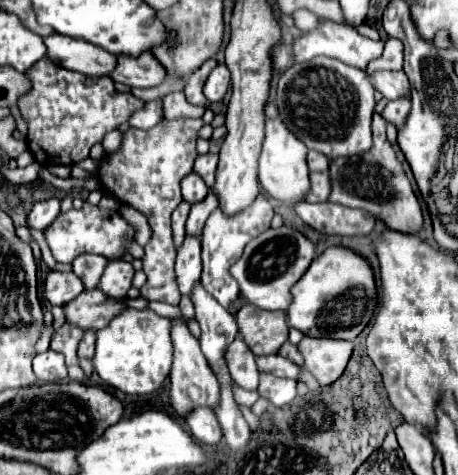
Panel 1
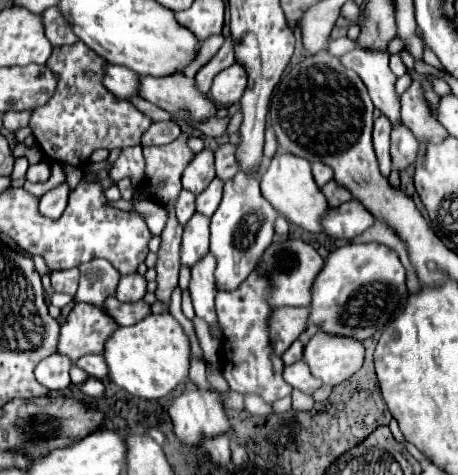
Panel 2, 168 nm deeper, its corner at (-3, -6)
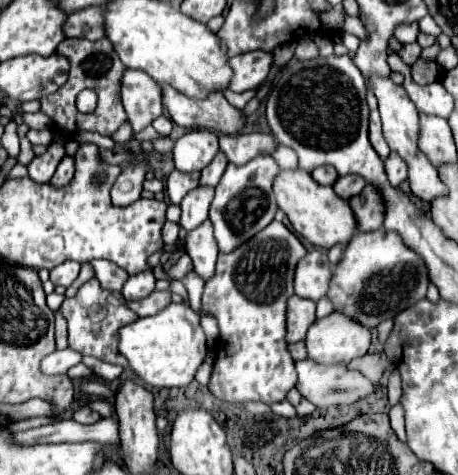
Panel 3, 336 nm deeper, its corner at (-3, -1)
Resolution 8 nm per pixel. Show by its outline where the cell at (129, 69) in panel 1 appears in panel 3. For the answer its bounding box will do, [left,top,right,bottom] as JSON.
[163,85,247,135]

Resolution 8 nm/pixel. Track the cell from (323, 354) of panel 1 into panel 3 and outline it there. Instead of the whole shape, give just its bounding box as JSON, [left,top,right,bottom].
[305,311,371,363]

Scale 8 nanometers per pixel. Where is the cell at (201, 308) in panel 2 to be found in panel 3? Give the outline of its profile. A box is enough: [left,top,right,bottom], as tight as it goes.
[185,223,217,281]

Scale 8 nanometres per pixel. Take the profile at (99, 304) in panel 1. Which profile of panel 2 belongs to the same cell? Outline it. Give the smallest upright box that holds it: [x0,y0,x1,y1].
[103,296,149,326]

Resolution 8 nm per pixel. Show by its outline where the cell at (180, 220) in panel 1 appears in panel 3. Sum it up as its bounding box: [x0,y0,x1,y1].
[167,169,201,205]

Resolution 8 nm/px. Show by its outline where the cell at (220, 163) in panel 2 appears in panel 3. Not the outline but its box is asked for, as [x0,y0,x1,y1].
[221,133,277,165]

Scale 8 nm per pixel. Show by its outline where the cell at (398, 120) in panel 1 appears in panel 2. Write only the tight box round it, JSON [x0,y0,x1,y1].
[391,120,419,170]

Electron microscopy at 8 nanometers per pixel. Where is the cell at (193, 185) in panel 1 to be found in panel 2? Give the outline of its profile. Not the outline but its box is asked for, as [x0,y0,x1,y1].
[183,148,215,196]

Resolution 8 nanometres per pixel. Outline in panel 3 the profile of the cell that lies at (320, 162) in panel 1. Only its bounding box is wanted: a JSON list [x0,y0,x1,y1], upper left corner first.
[311,165,337,185]

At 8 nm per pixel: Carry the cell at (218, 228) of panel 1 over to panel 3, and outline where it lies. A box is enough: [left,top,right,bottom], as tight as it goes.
[209,155,279,253]

